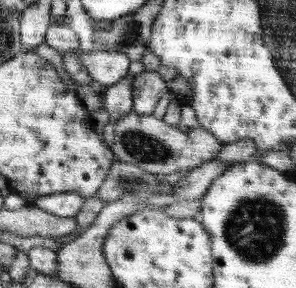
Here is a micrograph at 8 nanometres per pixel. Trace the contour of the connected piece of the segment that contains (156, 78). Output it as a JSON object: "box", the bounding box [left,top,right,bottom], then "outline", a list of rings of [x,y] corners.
{"box":[132,71,171,115],"outline":[[[143,71],[132,78],[133,111],[141,115],[152,114],[159,99],[171,90],[157,72]]]}

